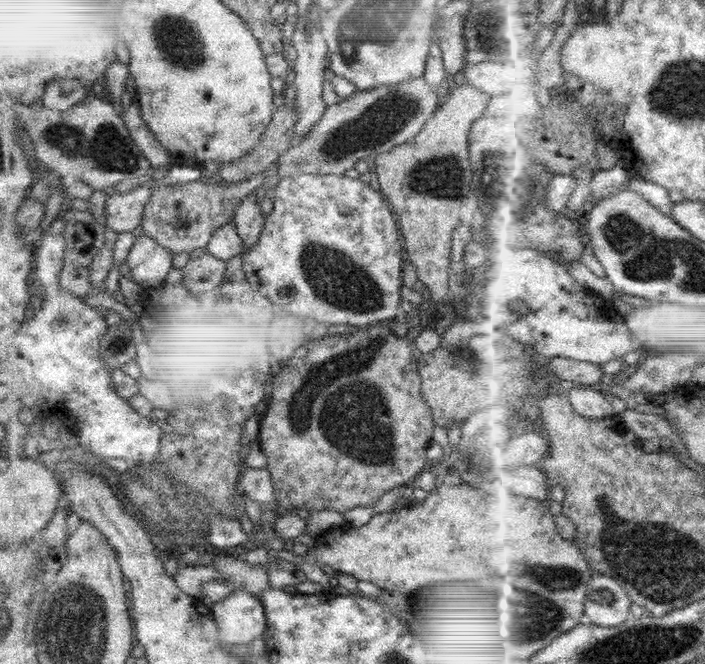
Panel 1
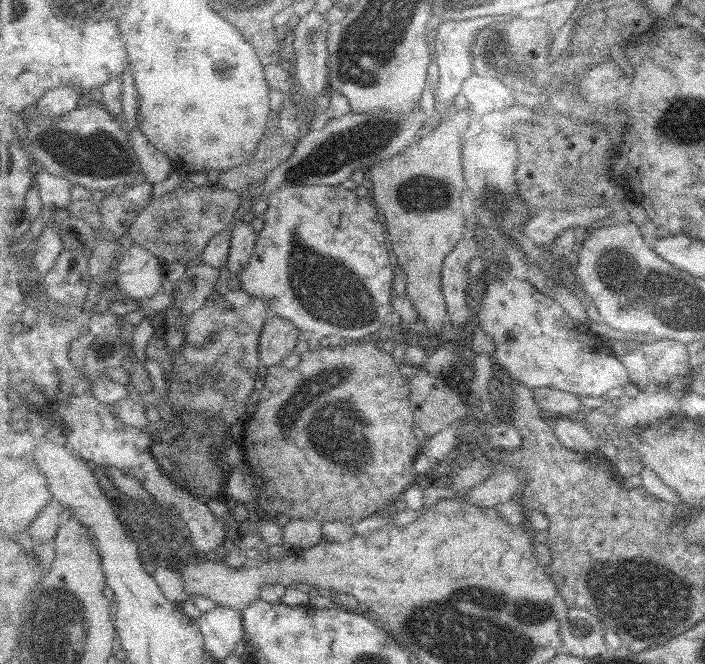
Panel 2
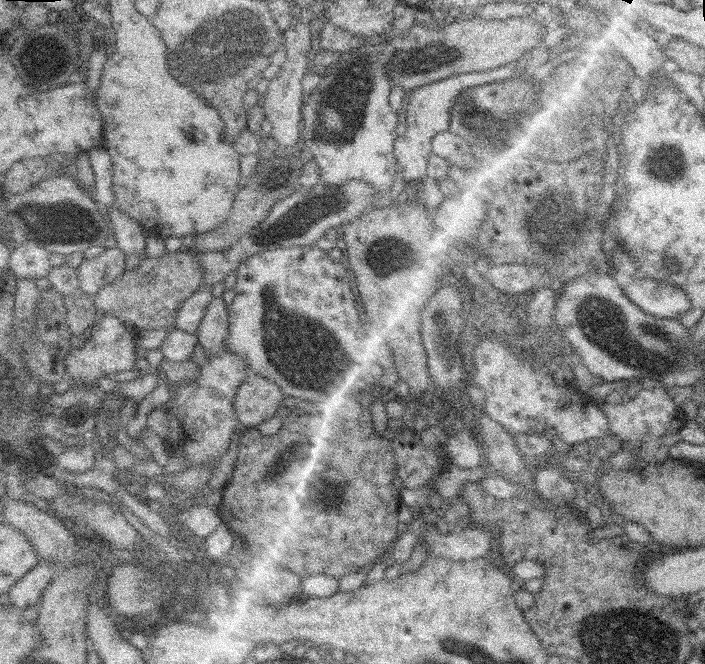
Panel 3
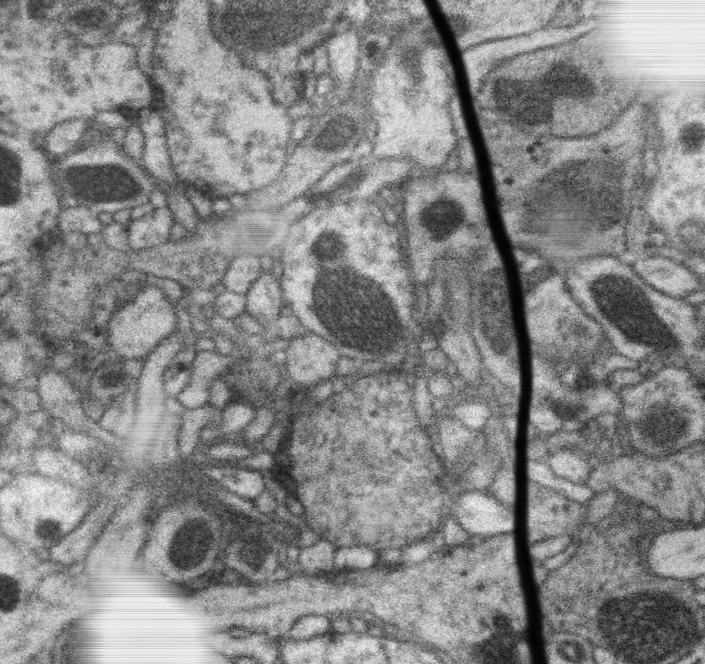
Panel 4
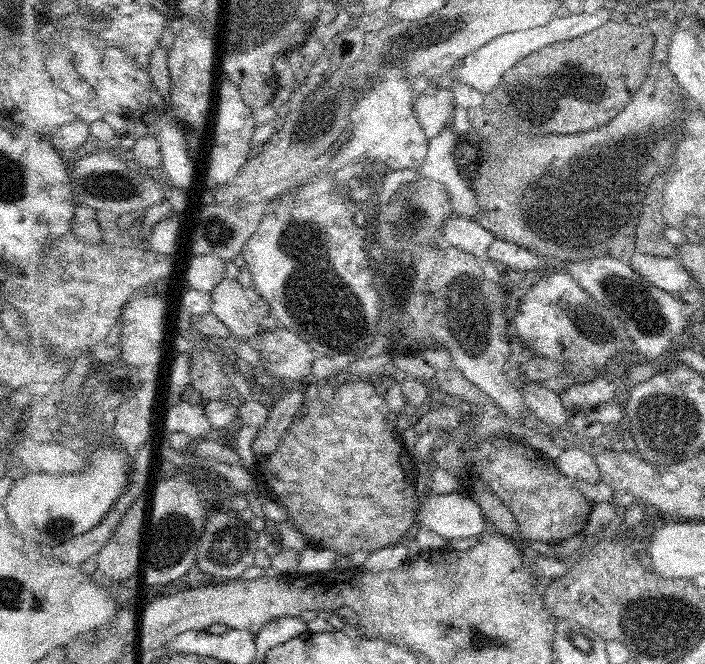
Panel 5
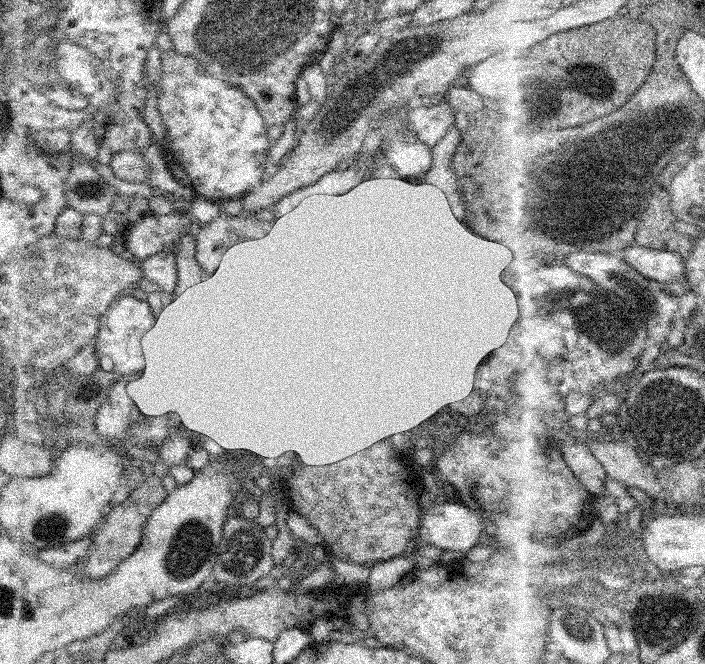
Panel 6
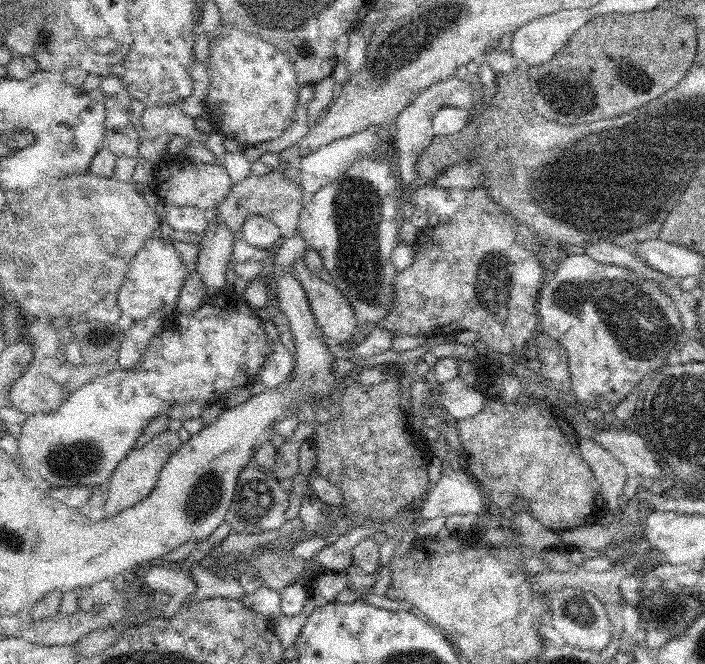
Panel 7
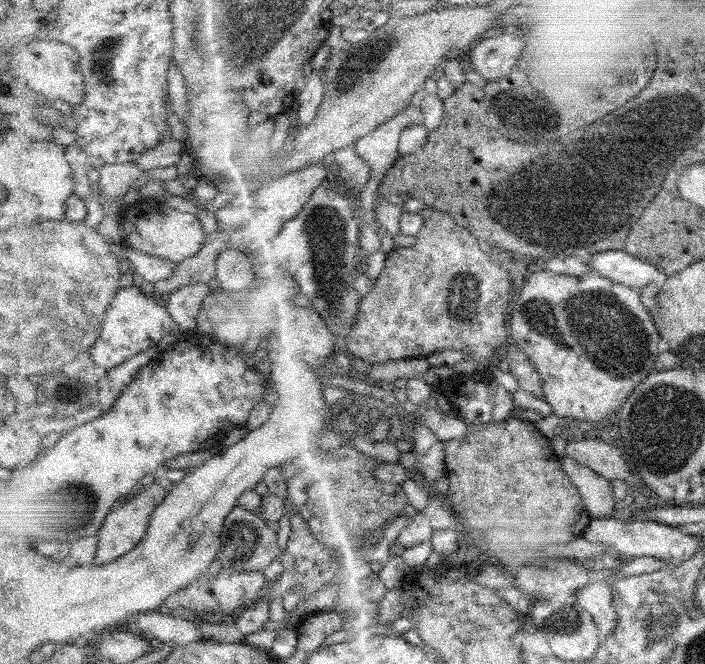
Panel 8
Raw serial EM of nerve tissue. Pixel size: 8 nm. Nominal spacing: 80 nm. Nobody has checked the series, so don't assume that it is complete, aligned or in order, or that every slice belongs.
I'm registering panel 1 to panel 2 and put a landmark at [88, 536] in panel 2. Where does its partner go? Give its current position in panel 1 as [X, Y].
[103, 532]

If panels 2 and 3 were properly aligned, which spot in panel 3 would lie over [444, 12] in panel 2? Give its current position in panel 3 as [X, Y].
[414, 73]

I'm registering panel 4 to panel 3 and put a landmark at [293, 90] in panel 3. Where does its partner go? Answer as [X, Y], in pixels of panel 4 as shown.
[352, 51]

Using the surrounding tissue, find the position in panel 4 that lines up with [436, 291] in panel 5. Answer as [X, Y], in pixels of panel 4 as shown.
[461, 289]

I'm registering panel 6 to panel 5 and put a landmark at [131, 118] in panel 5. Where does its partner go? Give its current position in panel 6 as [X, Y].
[115, 124]

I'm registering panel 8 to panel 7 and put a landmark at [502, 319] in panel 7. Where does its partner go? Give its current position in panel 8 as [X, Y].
[477, 337]

